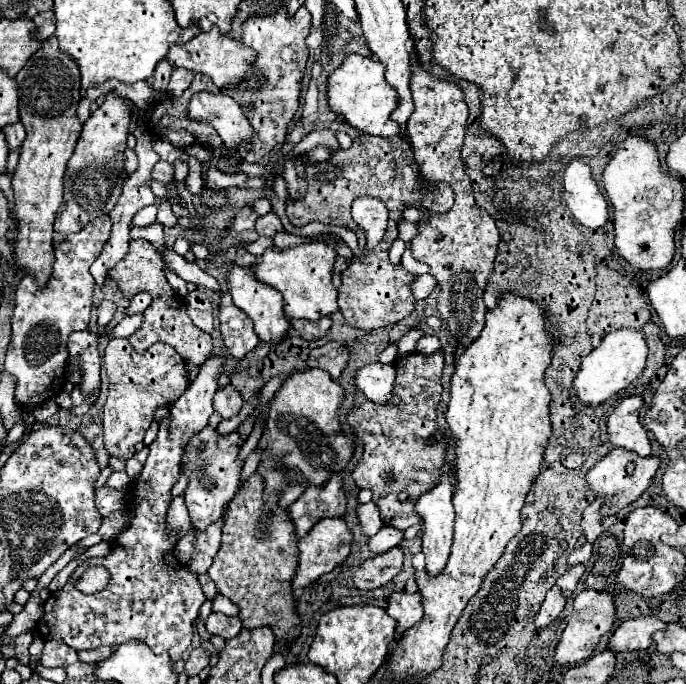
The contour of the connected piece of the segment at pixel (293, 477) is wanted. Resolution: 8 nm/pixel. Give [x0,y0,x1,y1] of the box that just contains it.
[256,368,354,510]

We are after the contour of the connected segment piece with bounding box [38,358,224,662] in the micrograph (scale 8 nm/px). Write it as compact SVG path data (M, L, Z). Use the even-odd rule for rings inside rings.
M208 358L200 366L200 374L186 392L170 406L170 416L162 420L156 440L148 446L150 454L140 476L128 488L130 508L134 514L128 528L114 540L112 550L104 558L90 558L78 566L66 586L54 592L44 602L44 616L38 622L38 632L46 640L62 640L74 650L94 650L102 644L120 644L126 640L144 640L156 654L166 652L172 662L178 662L192 642L192 624L206 602L198 574L192 572L174 556L178 534L168 534L166 512L172 502L172 486L180 476L180 462L188 440L204 430L212 410L212 398L218 390L218 374L222 358ZM104 566L110 572L110 582L100 594L82 594L76 590L76 578L84 568Z

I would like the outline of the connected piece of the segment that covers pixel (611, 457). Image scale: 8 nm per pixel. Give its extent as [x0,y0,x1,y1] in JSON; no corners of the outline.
[584,448,660,516]

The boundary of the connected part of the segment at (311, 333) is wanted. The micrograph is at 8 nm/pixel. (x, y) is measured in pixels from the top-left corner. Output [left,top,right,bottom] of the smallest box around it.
[290,318,332,340]

